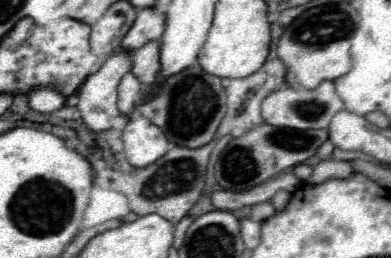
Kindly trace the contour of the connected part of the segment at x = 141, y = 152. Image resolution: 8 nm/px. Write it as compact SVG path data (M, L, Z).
M132 116L128 120L122 140L126 160L136 168L144 168L168 152L164 132L160 132L150 120L144 120L144 116Z

